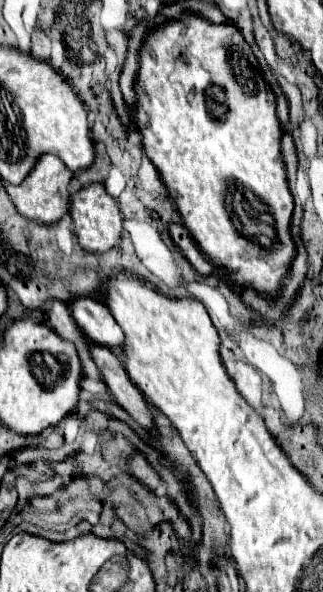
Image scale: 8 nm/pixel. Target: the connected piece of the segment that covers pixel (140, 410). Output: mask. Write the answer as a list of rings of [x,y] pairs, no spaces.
[[[91,342],[89,350],[91,350],[91,356],[93,356],[99,372],[103,374],[103,380],[105,380],[109,392],[115,396],[115,400],[143,428],[151,430],[153,428],[153,416],[151,416],[151,412],[145,406],[145,400],[143,400],[141,390],[129,380],[125,368],[121,364],[121,360],[107,346],[101,346],[101,344],[95,344],[95,342]]]

